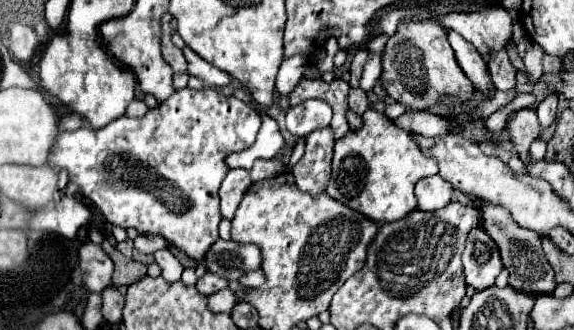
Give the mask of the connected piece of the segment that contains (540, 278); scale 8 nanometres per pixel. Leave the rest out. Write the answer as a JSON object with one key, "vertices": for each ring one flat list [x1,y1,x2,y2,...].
{"vertices":[[483,204,481,206,483,214,483,222,481,226,489,232,489,236,497,242,499,250,501,250,501,258,503,258,503,266,509,270,509,284,521,292,537,292,537,294,549,294,553,292,555,288,555,276,553,276,553,268,547,264,547,258,543,256,543,250,541,250,541,242,539,242,539,236,537,232,531,232,531,230,525,230,521,226,517,226,511,216,503,210,503,208,497,208,493,204]]}

